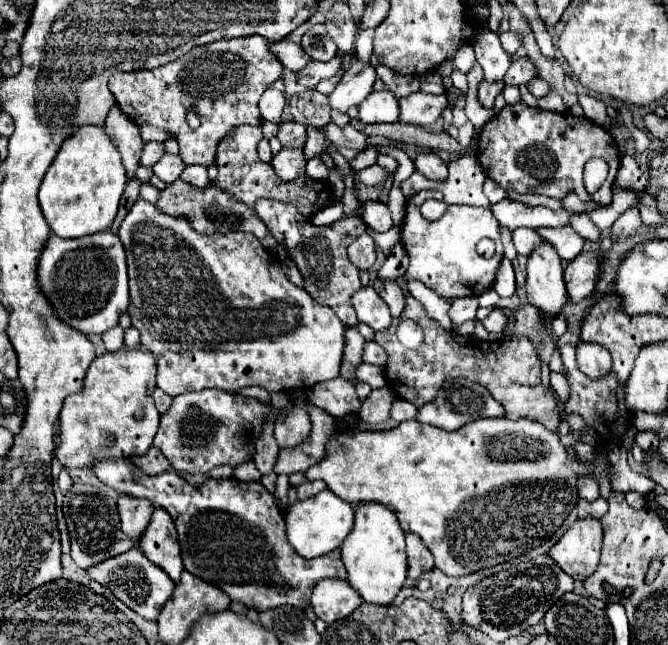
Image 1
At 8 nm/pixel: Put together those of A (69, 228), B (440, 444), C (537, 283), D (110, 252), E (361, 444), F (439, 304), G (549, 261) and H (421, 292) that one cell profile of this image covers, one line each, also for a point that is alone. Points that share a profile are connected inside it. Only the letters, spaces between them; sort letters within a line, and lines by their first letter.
A
B E
C G
D
F H

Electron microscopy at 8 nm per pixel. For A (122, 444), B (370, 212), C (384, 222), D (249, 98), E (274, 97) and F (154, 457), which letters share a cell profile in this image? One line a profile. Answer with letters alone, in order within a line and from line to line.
A
B C
D
E
F

